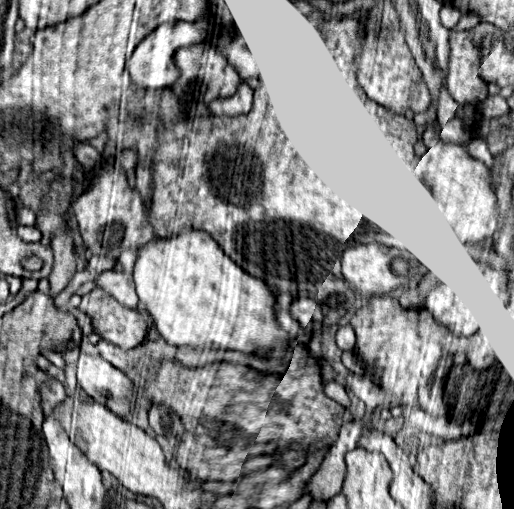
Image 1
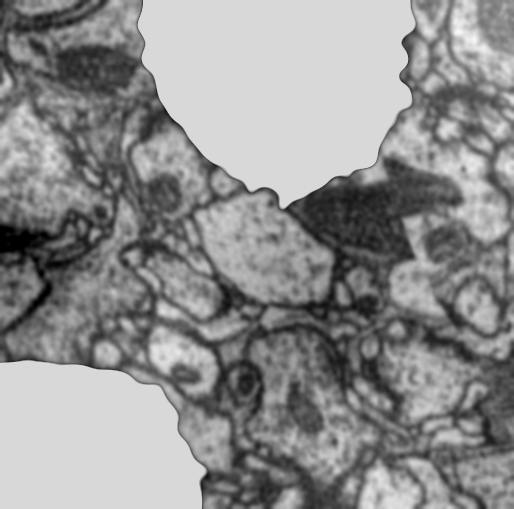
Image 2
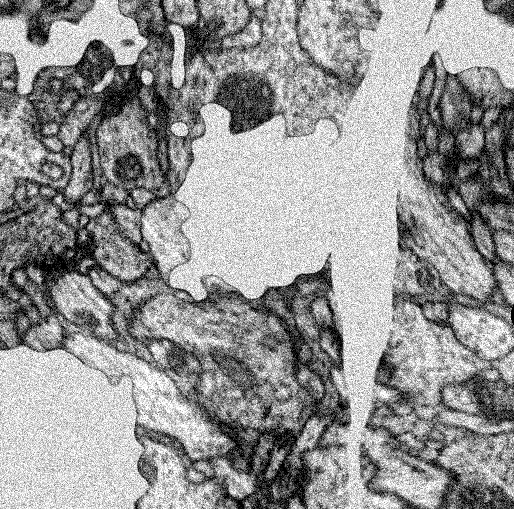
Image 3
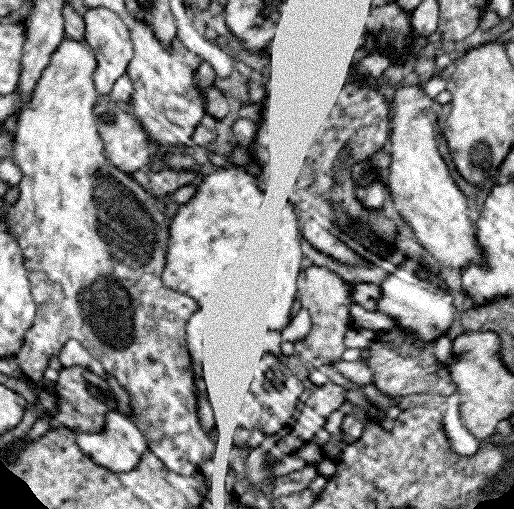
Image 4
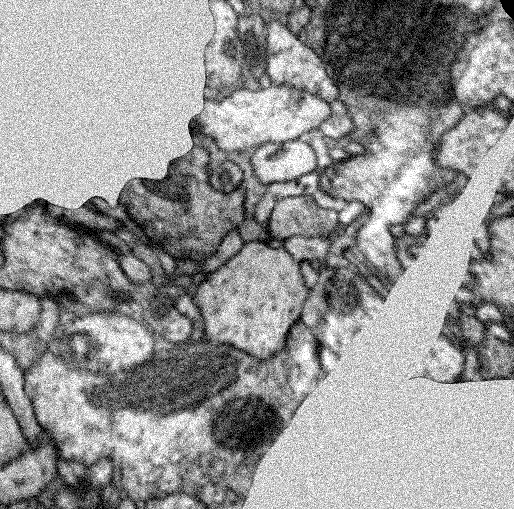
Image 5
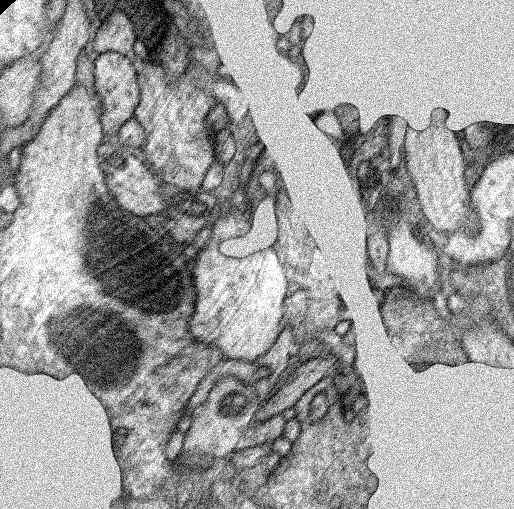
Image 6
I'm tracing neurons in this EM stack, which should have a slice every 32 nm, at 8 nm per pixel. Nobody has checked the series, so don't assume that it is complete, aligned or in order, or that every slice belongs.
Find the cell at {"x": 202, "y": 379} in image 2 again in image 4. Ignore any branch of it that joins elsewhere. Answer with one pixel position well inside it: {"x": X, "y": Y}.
{"x": 420, "y": 306}

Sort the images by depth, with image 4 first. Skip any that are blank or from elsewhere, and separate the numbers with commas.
4, 6, 3, 1, 5, 2

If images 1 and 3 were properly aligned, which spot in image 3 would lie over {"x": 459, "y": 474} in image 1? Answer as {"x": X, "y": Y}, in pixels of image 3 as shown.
{"x": 501, "y": 465}

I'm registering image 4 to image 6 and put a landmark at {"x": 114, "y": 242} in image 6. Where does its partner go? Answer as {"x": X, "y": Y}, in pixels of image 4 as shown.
{"x": 113, "y": 204}

